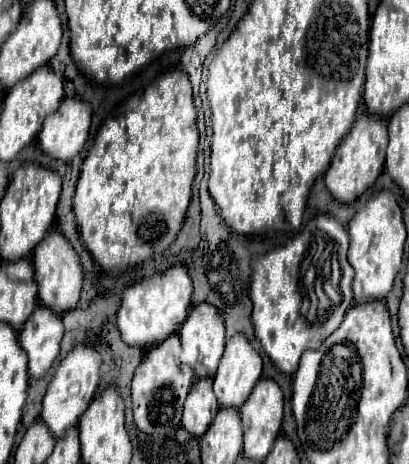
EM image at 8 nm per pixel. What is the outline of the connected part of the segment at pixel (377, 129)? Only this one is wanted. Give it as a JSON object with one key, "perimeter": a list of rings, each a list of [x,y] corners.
{"perimeter":[[[364,115],[364,117],[356,119],[356,123],[352,125],[352,131],[338,145],[338,149],[332,157],[330,169],[324,175],[326,187],[338,203],[352,203],[370,185],[374,185],[374,181],[378,179],[378,175],[382,173],[382,167],[384,167],[386,145],[388,145],[388,129],[380,117]]]}

